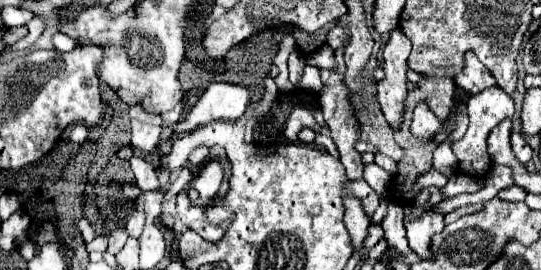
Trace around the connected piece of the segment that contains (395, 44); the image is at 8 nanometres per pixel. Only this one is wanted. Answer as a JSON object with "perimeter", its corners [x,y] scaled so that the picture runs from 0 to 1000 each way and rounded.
{"perimeter":[[[732,96],[721,111],[721,141],[710,170],[710,289],[699,304],[699,370],[706,393],[706,415],[713,430],[713,452],[725,474],[736,474],[743,452],[747,415],[747,363],[750,363],[750,222],[758,200],[762,156],[743,133],[743,104]]]}

